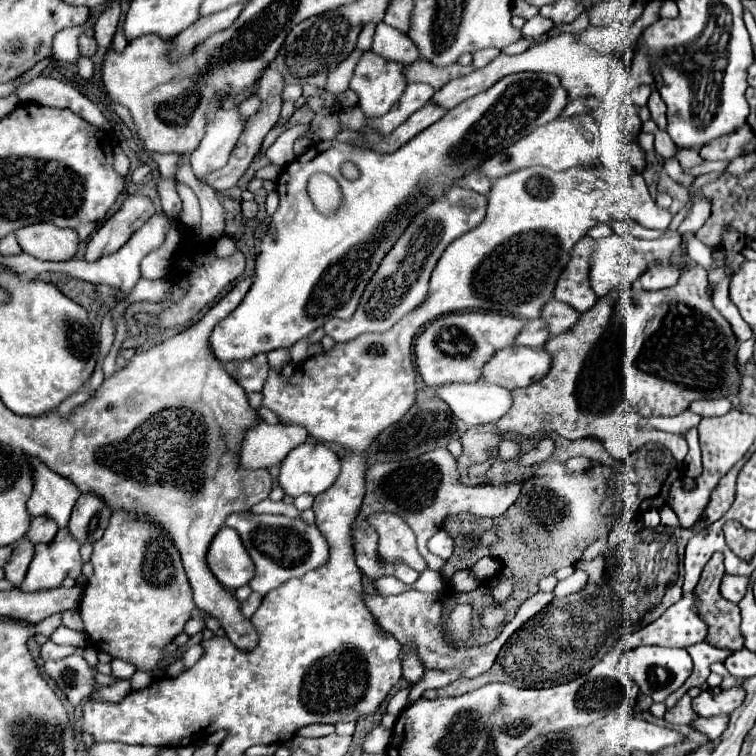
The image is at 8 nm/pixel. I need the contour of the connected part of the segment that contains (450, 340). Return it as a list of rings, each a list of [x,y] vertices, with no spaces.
[[[457,312],[433,320],[415,340],[415,358],[423,382],[433,388],[449,382],[479,382],[481,370],[491,354],[513,346],[523,326],[525,320],[521,318],[491,312]]]

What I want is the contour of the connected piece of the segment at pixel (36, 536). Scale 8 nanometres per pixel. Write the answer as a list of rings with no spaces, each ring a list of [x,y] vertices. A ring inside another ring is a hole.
[[[31,518],[31,526],[29,526],[29,532],[27,532],[27,538],[33,542],[33,544],[49,544],[55,534],[57,534],[59,526],[55,522],[49,522],[49,518]]]

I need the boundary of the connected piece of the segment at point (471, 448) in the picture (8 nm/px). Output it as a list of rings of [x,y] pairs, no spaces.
[[[473,426],[469,428],[463,436],[461,436],[461,444],[463,444],[463,456],[459,458],[459,470],[461,470],[461,480],[469,486],[477,486],[477,484],[487,484],[489,480],[485,476],[479,478],[469,478],[467,476],[467,468],[471,464],[479,464],[485,462],[489,458],[491,452],[497,450],[497,442],[503,436],[497,432],[495,426]]]

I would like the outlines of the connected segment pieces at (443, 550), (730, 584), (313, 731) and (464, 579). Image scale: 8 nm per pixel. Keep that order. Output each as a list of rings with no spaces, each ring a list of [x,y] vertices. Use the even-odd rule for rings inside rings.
[[[439,530],[439,532],[429,540],[427,548],[429,548],[429,552],[433,552],[433,554],[441,556],[443,560],[447,560],[447,558],[451,556],[451,552],[453,552],[453,538],[451,538],[445,530]]]
[[[725,574],[723,578],[723,584],[721,584],[721,594],[731,600],[733,604],[741,602],[746,593],[746,586],[748,583],[748,578],[745,576],[731,576],[731,574]]]
[[[309,724],[309,726],[303,726],[297,730],[297,736],[327,736],[327,734],[333,734],[335,728],[331,724]]]
[[[459,570],[459,572],[455,572],[453,574],[453,578],[451,578],[451,588],[455,590],[455,592],[471,592],[471,590],[475,590],[477,588],[477,580],[475,580],[475,576],[469,572],[469,570]]]

